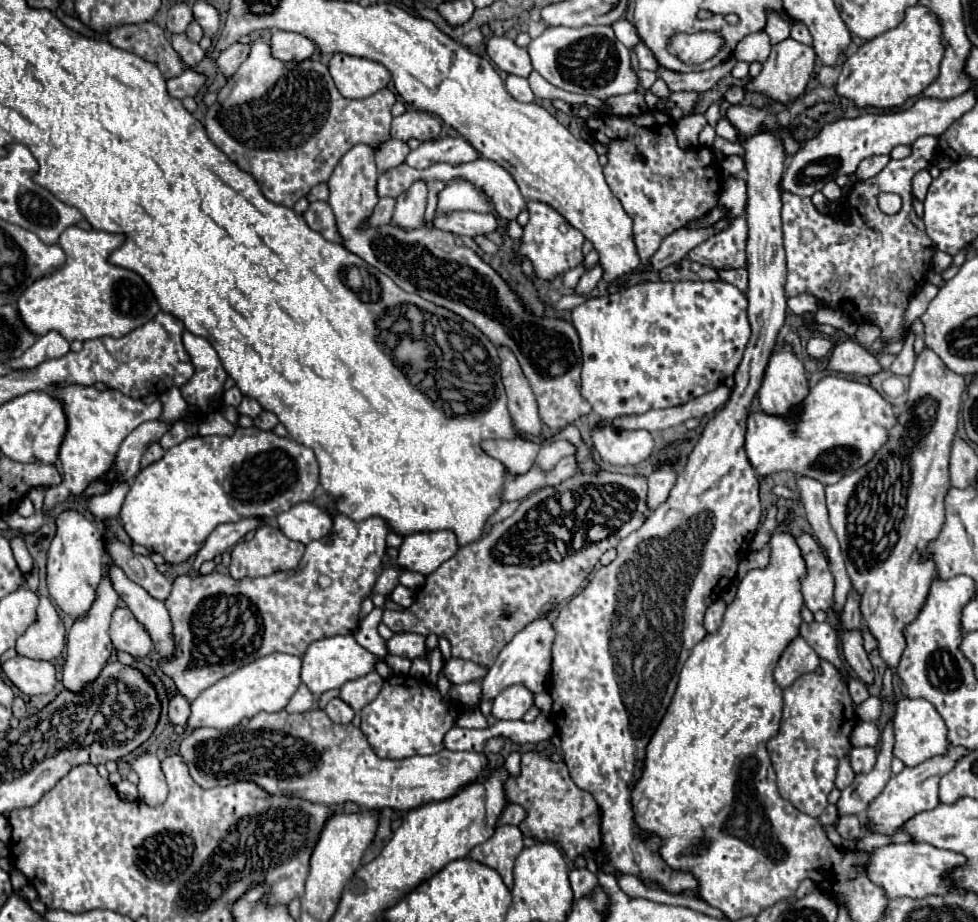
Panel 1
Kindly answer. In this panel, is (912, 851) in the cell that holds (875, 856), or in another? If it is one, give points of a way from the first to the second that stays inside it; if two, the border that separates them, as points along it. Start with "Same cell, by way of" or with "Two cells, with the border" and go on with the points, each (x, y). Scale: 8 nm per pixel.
Same cell, by way of (894, 852)

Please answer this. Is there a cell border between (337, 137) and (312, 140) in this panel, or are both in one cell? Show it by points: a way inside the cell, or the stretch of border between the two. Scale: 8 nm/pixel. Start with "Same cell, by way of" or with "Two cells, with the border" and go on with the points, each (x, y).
Same cell, by way of (329, 139)

